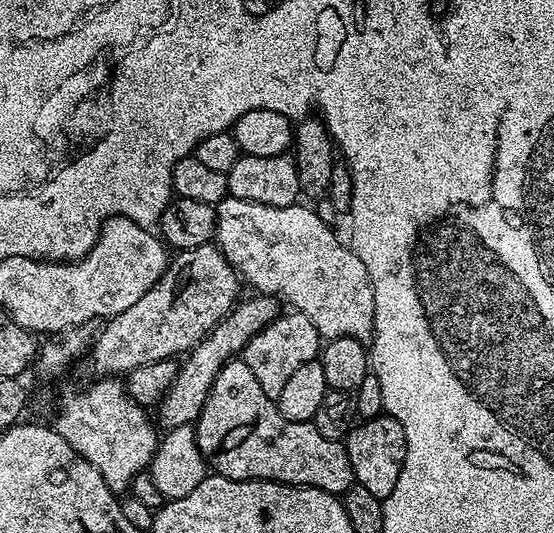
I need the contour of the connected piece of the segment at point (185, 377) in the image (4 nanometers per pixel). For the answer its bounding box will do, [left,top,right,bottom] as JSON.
[154,294,282,429]

